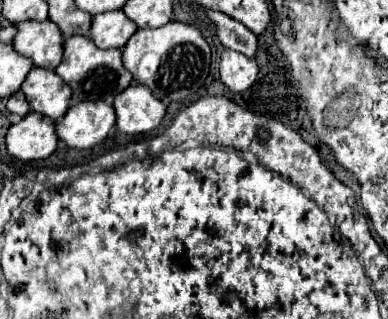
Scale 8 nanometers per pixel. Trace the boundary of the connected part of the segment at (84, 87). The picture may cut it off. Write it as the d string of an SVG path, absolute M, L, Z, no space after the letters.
M72 36L64 40L62 48L62 62L54 70L70 88L72 88L72 102L82 100L104 100L112 104L114 96L120 94L124 88L130 86L132 74L122 66L120 50L100 50L94 46L94 42L86 36Z

